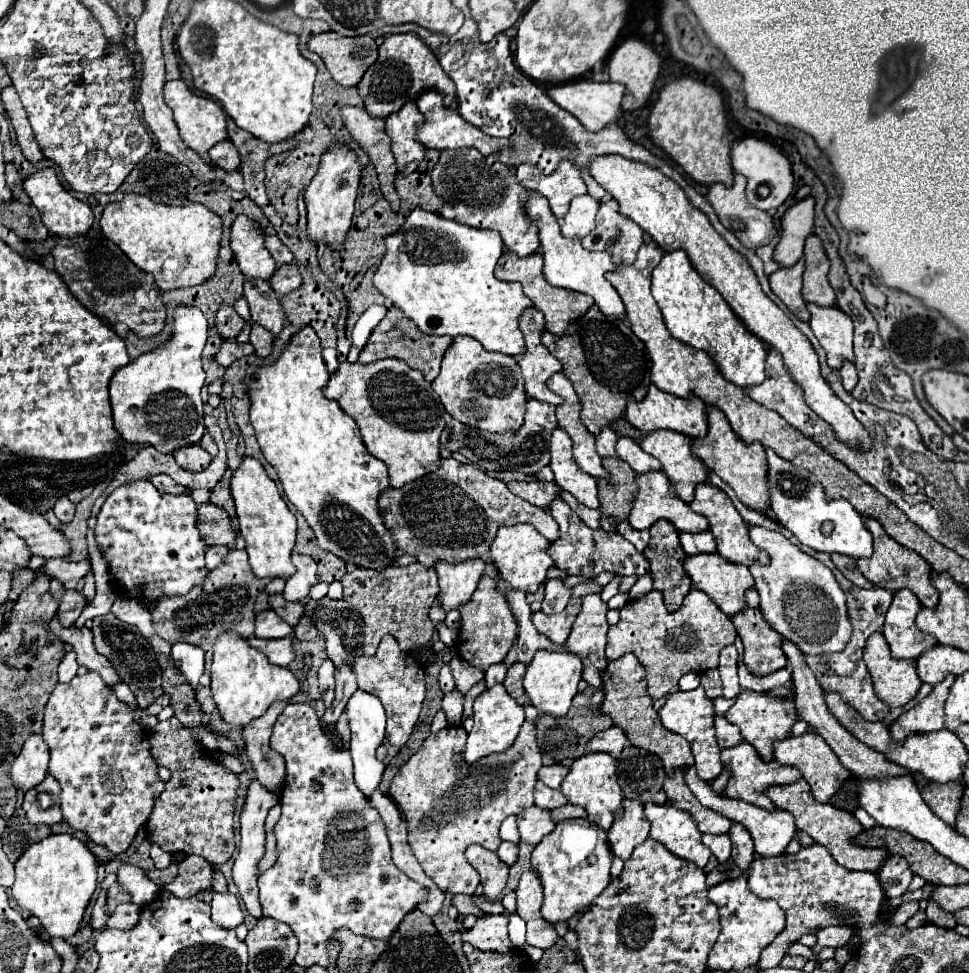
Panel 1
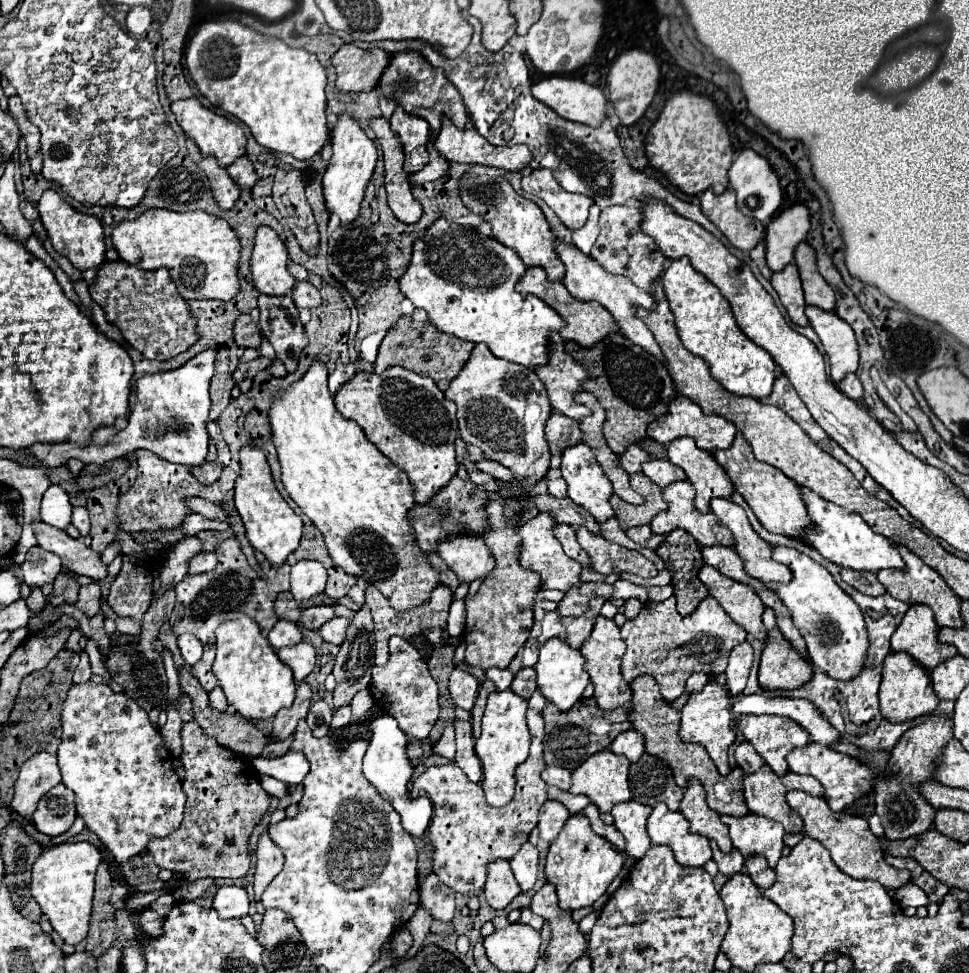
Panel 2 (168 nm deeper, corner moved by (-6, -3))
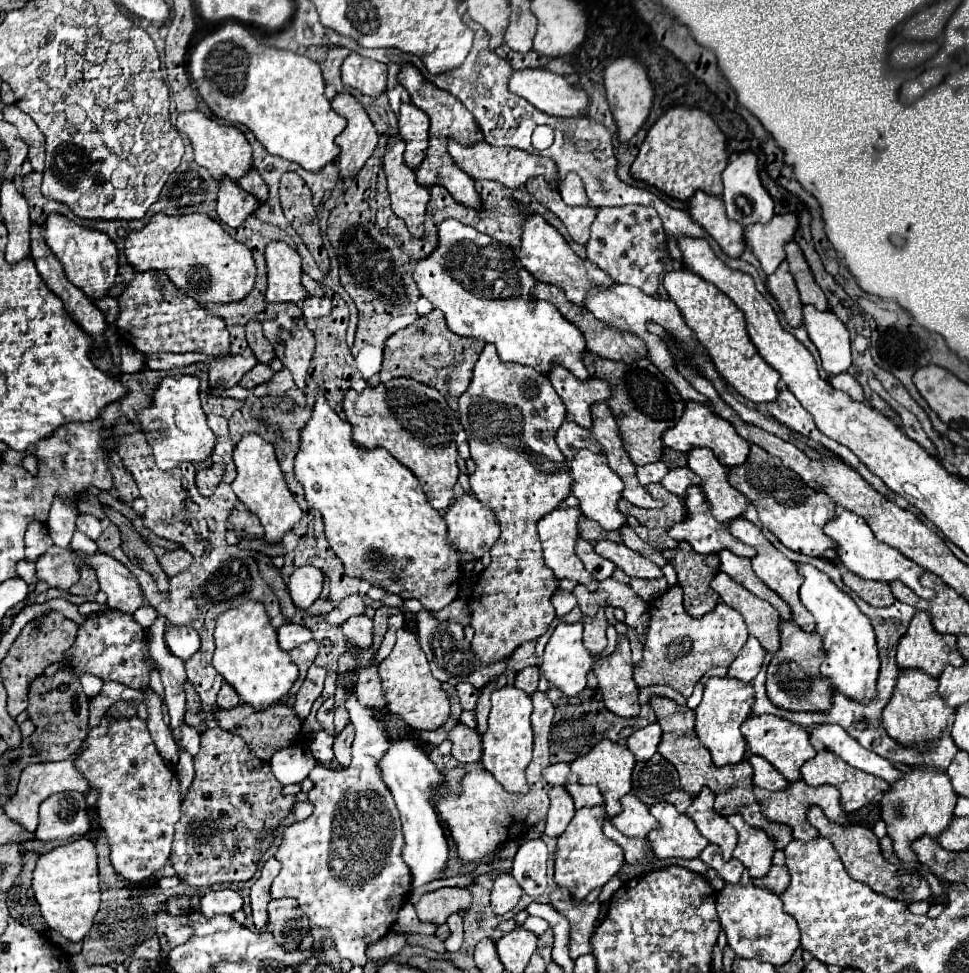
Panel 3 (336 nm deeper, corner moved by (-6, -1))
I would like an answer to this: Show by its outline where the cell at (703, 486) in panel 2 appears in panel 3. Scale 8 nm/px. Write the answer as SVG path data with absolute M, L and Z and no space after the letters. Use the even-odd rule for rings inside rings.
M695 448L687 454L687 460L689 468L703 480L701 488L711 506L711 514L723 524L743 518L751 500L727 482L727 468L715 458L715 454L709 448Z

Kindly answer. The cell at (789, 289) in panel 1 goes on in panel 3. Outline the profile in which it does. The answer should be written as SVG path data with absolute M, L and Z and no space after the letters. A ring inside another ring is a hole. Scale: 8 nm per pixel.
M783 262L773 274L767 276L767 288L769 292L775 296L779 308L785 314L785 320L789 322L789 326L801 326L803 322L803 304L799 300L797 294L797 286L793 276L787 270L787 262Z

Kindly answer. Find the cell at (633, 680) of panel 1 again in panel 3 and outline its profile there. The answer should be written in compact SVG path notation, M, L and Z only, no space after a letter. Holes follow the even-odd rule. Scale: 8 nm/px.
M653 698L651 700L651 708L657 714L657 724L663 728L663 738L661 738L661 746L659 746L659 754L663 758L667 758L679 772L681 778L681 786L685 792L689 794L697 794L697 790L701 788L709 788L711 792L715 792L715 810L723 816L729 814L741 814L745 818L745 822L749 822L751 826L763 828L771 840L775 840L775 848L783 850L791 840L793 834L789 830L789 826L785 824L775 824L769 818L765 818L757 806L757 800L753 796L753 768L749 762L739 762L733 766L725 766L719 768L713 764L709 750L699 742L697 734L695 734L695 712L687 706L679 706L669 698Z

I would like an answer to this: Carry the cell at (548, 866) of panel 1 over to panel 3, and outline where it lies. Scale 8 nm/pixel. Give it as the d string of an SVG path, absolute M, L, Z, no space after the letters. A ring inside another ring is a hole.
M601 804L579 808L567 826L567 830L557 840L555 850L555 882L557 886L565 886L571 890L577 902L585 900L585 896L593 888L605 886L623 866L623 850L603 834L603 822L607 814Z

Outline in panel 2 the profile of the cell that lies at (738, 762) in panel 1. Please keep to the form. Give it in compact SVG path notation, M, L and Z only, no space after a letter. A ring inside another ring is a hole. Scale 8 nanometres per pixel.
M763 764L757 772L743 776L743 790L745 790L745 802L747 802L749 810L779 822L785 828L785 832L803 832L803 820L785 802L785 794L789 790L805 790L813 796L823 796L823 788L813 776L801 776L801 774L795 774L795 772L787 772L785 776L777 776L767 764Z

